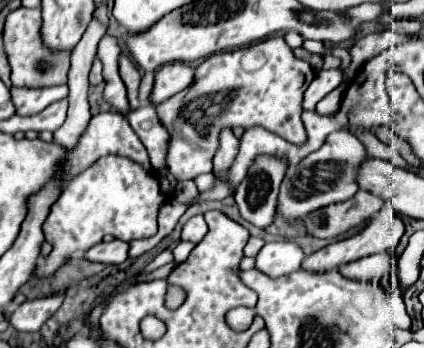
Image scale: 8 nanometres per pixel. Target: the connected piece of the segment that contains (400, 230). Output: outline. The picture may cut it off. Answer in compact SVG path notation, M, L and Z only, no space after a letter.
M384 207L376 217L372 217L372 221L360 233L356 233L356 235L352 235L348 239L336 241L336 243L324 247L324 249L312 253L310 257L306 257L304 263L302 263L302 269L310 271L310 273L338 271L346 263L352 263L352 261L358 261L362 257L368 257L368 255L374 255L374 253L382 253L382 251L388 251L388 249L396 247L400 243L402 235L404 235L404 223L400 221L398 213L392 207Z

